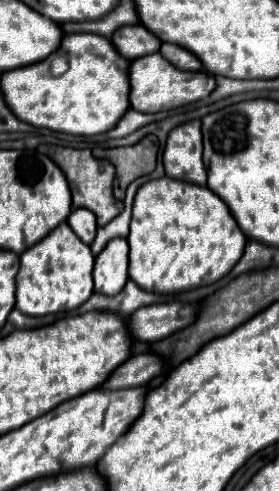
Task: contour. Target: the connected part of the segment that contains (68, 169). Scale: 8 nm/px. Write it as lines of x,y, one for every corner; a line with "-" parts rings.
54,146
50,148
48,156
64,170
68,184
70,184
70,192
72,192
72,208
88,208
96,214
98,218
98,226
106,226
112,218
116,218
124,204
120,200
114,198
112,194
112,182
114,182
114,166
110,162
102,162
98,158
92,156
92,152
86,150
78,150
78,148
62,148
62,146

